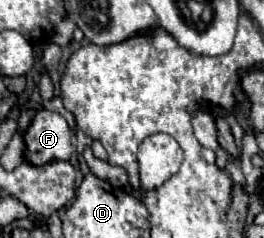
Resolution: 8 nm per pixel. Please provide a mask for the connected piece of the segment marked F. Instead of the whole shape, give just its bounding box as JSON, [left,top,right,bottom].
[24,110,72,166]

